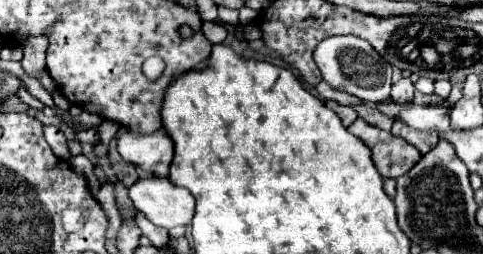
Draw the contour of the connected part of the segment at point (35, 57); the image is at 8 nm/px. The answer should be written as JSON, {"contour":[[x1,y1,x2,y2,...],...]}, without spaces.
{"contour":[[44,35,38,37,28,37,22,43,24,49,24,59,22,67,30,77,38,77,40,71,46,67,46,49,48,49,48,39]]}

